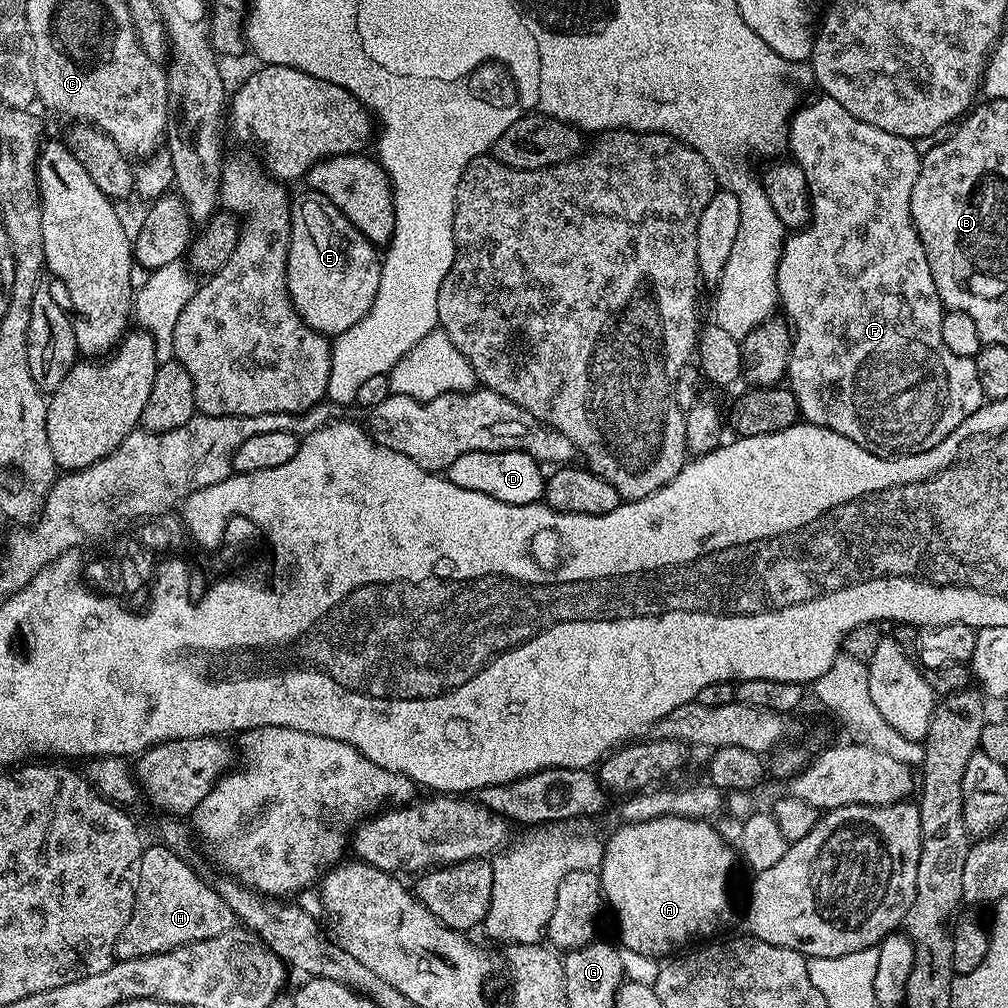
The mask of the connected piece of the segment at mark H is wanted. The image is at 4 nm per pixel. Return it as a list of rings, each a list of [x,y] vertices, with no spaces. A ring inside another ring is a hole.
[[[162,842],[143,849],[134,868],[134,906],[130,922],[122,930],[119,959],[133,960],[169,952],[184,944],[213,940],[233,927],[234,917],[211,883],[207,884],[186,861]],[[130,947],[130,950],[123,948]]]

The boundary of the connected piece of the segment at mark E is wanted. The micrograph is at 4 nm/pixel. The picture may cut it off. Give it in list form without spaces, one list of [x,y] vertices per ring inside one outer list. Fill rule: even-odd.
[[[304,190],[300,197],[292,200],[292,229],[288,247],[288,293],[304,324],[315,332],[329,338],[341,336],[350,326],[358,323],[370,310],[374,294],[378,294],[381,257],[377,245],[371,244],[359,230],[350,223],[320,192]]]

